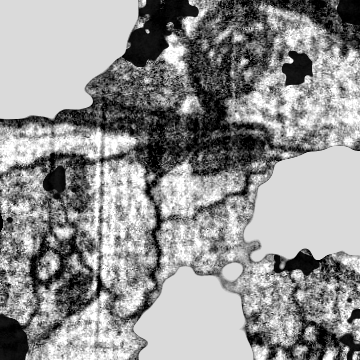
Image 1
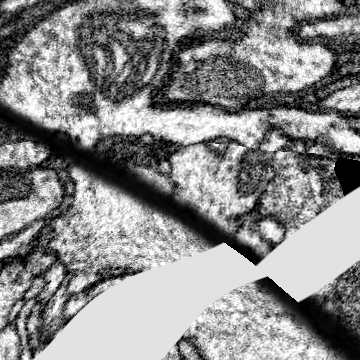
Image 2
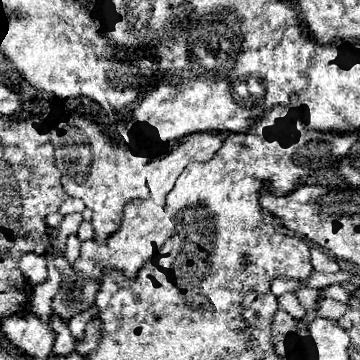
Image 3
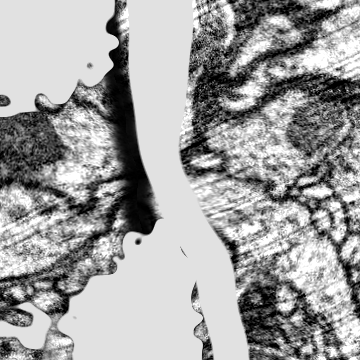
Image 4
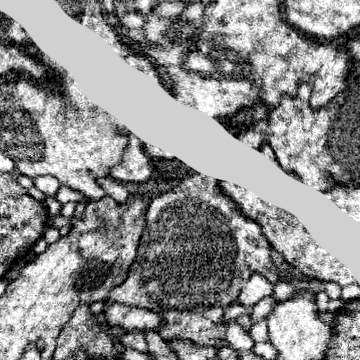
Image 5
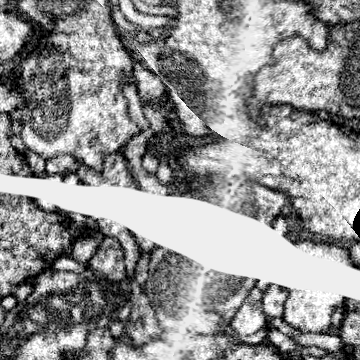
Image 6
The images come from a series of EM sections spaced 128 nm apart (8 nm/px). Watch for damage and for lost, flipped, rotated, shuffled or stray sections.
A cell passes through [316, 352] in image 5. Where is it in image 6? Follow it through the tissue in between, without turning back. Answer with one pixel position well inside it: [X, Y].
[313, 299]

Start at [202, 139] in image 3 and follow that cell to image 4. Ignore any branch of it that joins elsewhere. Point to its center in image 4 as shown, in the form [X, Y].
[275, 236]

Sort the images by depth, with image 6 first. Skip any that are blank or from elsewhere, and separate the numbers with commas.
6, 5, 4, 3, 2, 1

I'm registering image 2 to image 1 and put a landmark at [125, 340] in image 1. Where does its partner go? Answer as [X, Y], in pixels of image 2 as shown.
[250, 334]

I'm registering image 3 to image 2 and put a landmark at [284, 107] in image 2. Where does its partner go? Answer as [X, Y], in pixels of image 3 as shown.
[84, 119]

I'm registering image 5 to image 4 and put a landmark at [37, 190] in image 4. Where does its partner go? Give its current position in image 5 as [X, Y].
[336, 190]

